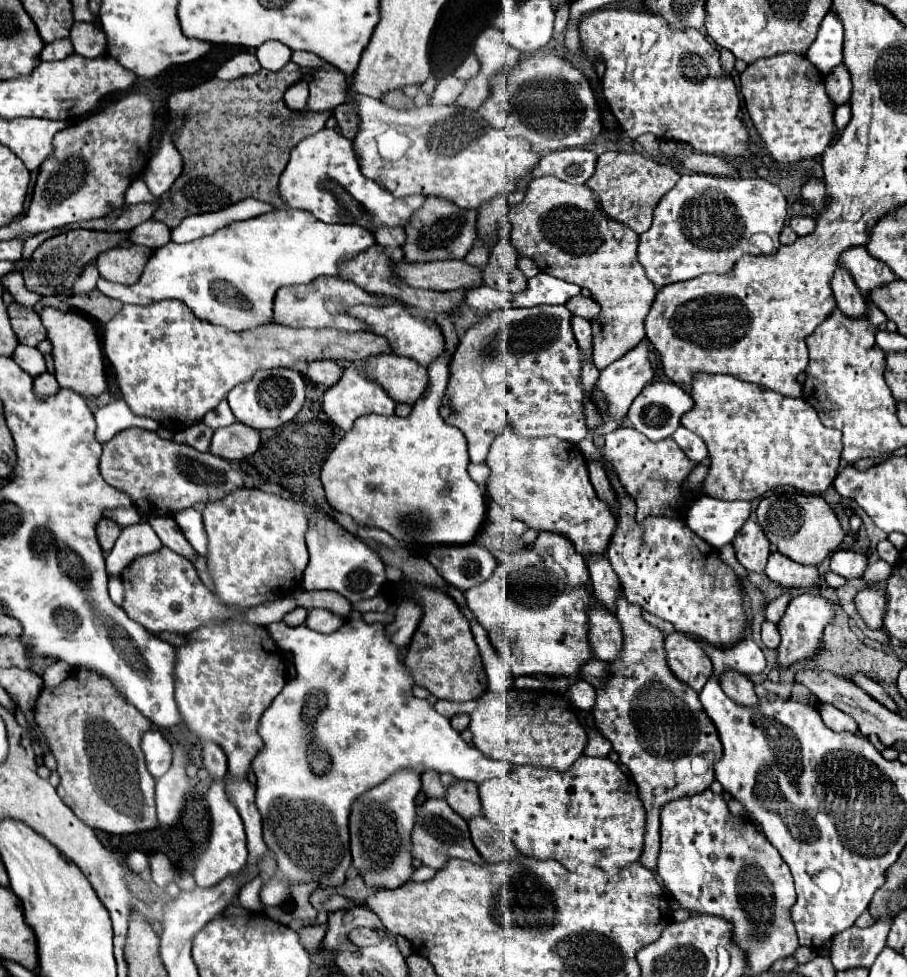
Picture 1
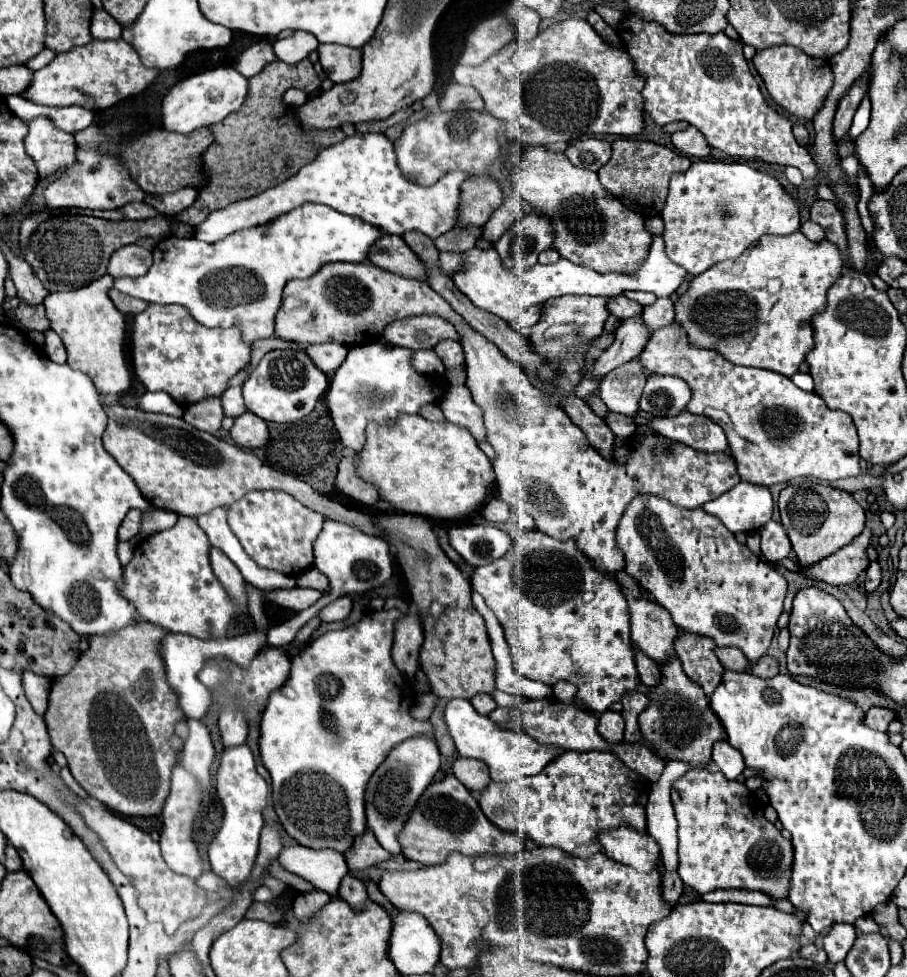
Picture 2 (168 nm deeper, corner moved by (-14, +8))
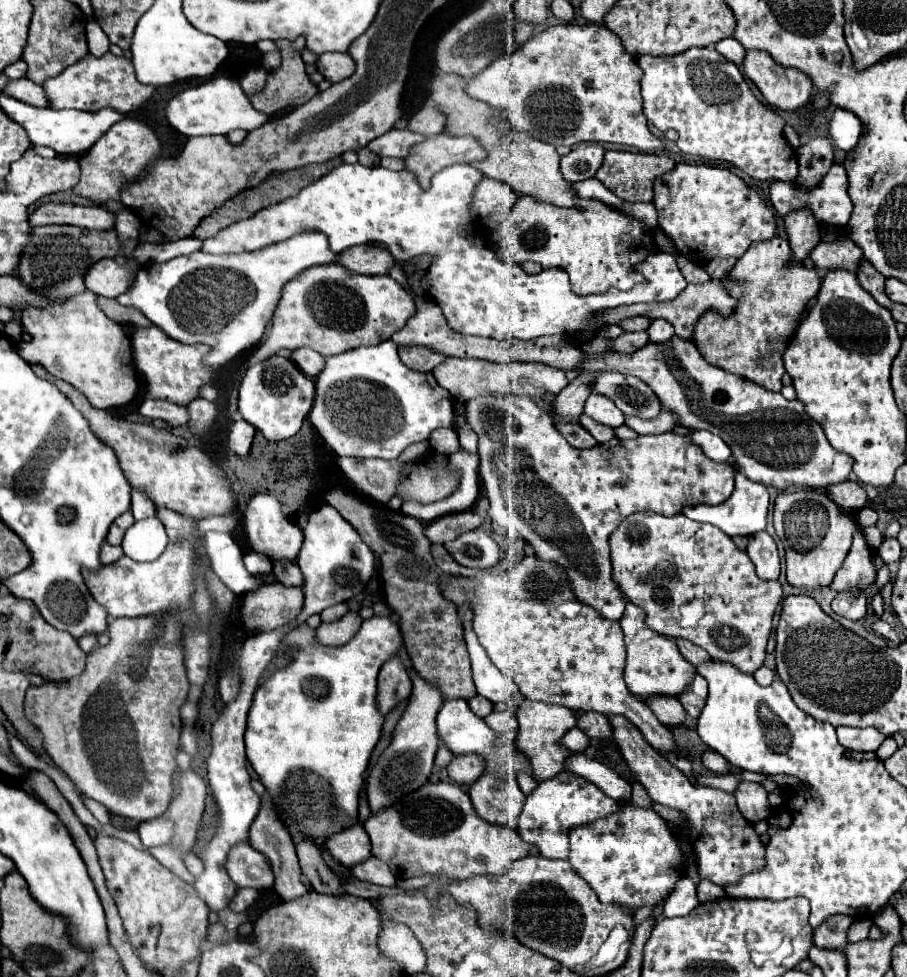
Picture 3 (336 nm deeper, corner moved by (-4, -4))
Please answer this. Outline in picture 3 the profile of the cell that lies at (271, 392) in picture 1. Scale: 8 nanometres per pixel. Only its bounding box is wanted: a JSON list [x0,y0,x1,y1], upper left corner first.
[238,356,316,440]

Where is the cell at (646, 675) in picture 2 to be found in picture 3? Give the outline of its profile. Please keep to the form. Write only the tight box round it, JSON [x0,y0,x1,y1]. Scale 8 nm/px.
[646,696,686,726]

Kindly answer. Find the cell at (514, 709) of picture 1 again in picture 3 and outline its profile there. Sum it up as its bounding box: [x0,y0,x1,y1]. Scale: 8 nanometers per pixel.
[560,728,590,752]

